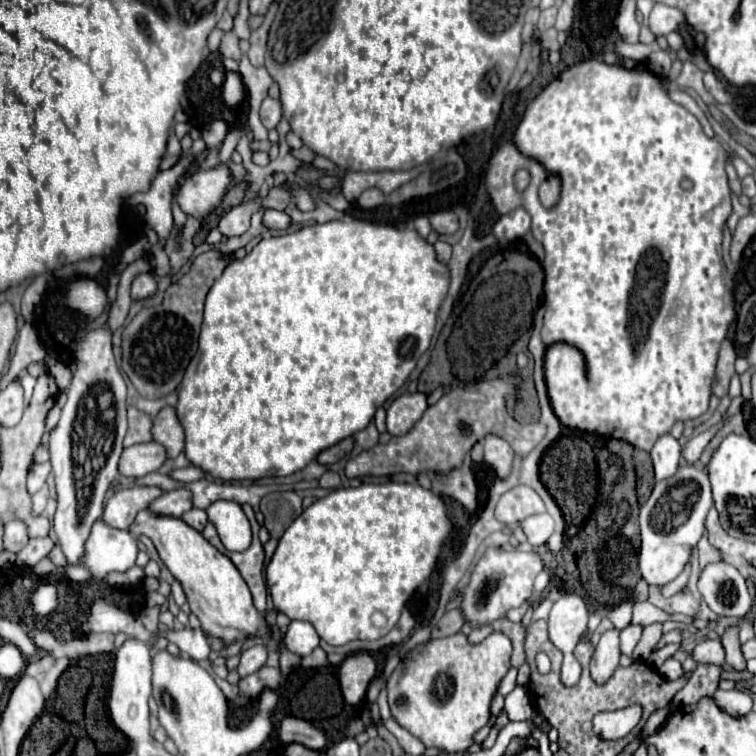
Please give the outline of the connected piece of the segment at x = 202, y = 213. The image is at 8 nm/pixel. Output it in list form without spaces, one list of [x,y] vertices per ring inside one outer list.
[[[221,162],[207,170],[199,170],[189,176],[177,190],[177,204],[187,216],[203,220],[211,212],[215,212],[215,208],[219,208],[233,180],[235,176],[227,162]]]

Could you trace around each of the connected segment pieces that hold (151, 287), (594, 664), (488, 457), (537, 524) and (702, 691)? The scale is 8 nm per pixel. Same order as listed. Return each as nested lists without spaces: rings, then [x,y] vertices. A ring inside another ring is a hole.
[[[139,274],[133,280],[133,288],[131,288],[131,298],[133,300],[145,300],[149,296],[153,296],[157,292],[157,282],[151,274]]]
[[[607,630],[591,658],[591,676],[595,682],[607,682],[613,674],[613,670],[619,666],[619,630]]]
[[[497,436],[485,438],[485,462],[495,470],[495,476],[499,480],[505,480],[511,474],[513,458],[515,458],[515,452],[505,440]]]
[[[537,514],[523,520],[523,530],[527,534],[527,540],[537,548],[549,540],[555,530],[555,522],[549,514]]]
[[[697,664],[691,680],[685,684],[683,690],[679,690],[673,698],[677,706],[685,704],[697,704],[705,696],[713,696],[717,690],[721,668],[713,664]]]

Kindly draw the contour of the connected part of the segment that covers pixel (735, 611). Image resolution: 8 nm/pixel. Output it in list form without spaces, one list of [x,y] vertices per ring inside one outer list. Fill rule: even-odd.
[[[715,562],[703,568],[699,578],[699,592],[707,606],[725,618],[745,618],[753,606],[753,596],[745,584],[745,578],[739,574],[737,568]]]

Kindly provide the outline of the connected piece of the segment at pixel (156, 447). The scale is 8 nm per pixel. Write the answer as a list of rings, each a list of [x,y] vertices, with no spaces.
[[[147,442],[129,446],[123,450],[119,460],[119,472],[125,476],[141,478],[149,472],[157,472],[167,460],[167,450],[159,442]]]

